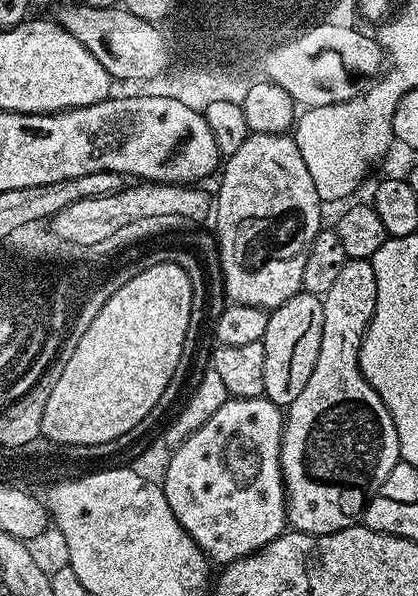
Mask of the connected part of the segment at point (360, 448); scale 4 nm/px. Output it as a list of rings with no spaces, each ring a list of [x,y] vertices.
[[[352,258],[346,261],[344,268],[340,268],[332,288],[328,288],[328,292],[321,295],[321,299],[324,308],[324,332],[320,332],[320,356],[316,356],[316,368],[312,372],[312,376],[308,376],[308,384],[304,384],[300,396],[296,396],[296,400],[292,400],[292,404],[285,411],[282,424],[282,443],[280,444],[282,483],[286,486],[286,521],[300,534],[331,534],[355,525],[363,517],[370,497],[380,488],[380,484],[384,484],[384,480],[388,480],[388,472],[392,472],[392,468],[396,468],[396,464],[400,461],[400,444],[396,436],[396,424],[392,424],[392,416],[388,412],[384,400],[380,400],[380,396],[372,388],[372,384],[368,384],[368,380],[364,380],[358,363],[360,344],[364,340],[366,329],[372,320],[372,312],[376,308],[376,272],[372,272],[370,260],[368,258]]]

